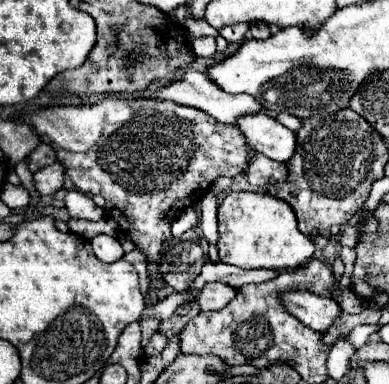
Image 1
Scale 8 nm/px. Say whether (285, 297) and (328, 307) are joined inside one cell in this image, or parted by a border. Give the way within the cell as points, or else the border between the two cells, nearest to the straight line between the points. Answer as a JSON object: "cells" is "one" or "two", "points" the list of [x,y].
{"cells":"one","points":[[314,307],[328,311]]}

